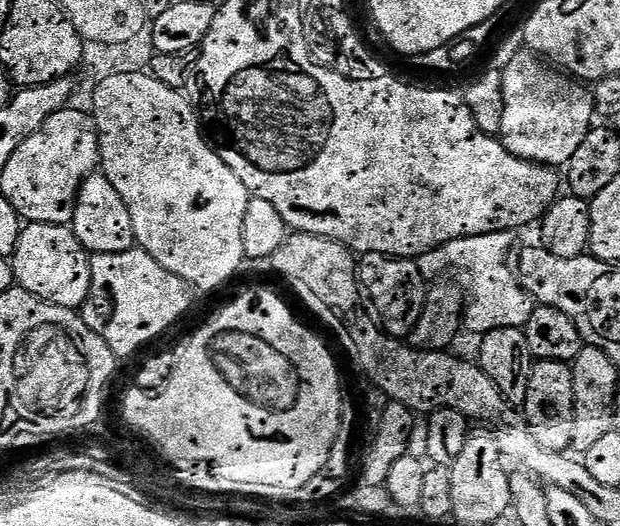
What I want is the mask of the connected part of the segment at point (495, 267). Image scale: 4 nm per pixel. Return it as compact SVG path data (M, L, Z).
M494 228L485 232L471 233L469 236L454 237L436 247L423 251L417 257L418 269L423 279L426 280L439 277L436 275L446 266L456 265L460 268L466 268L470 276L470 292L468 288L464 316L468 326L470 324L474 328L482 328L481 330L489 330L496 327L523 327L525 319L530 316L530 312L534 307L533 301L528 301L530 299L529 293L524 290L515 269L506 264L506 254L509 252L512 242L504 232L506 231Z

